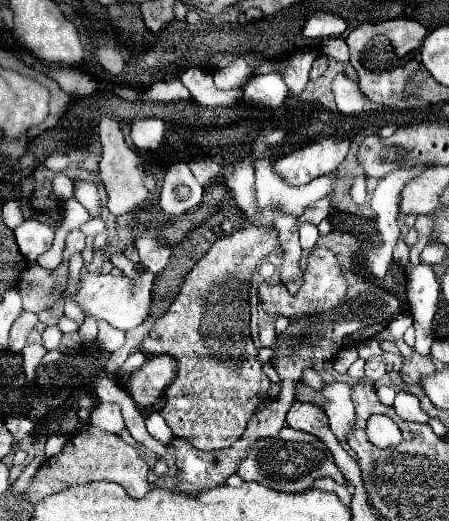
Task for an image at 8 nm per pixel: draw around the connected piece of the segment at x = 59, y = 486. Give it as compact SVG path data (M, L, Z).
M89 424L81 432L73 434L57 456L45 460L45 464L37 470L37 474L33 476L33 480L27 488L27 500L35 504L49 494L61 492L69 486L89 484L95 480L119 482L131 498L141 498L149 490L147 472L149 472L147 462L139 456L139 452L133 446L123 442L119 436L109 434L109 432Z

